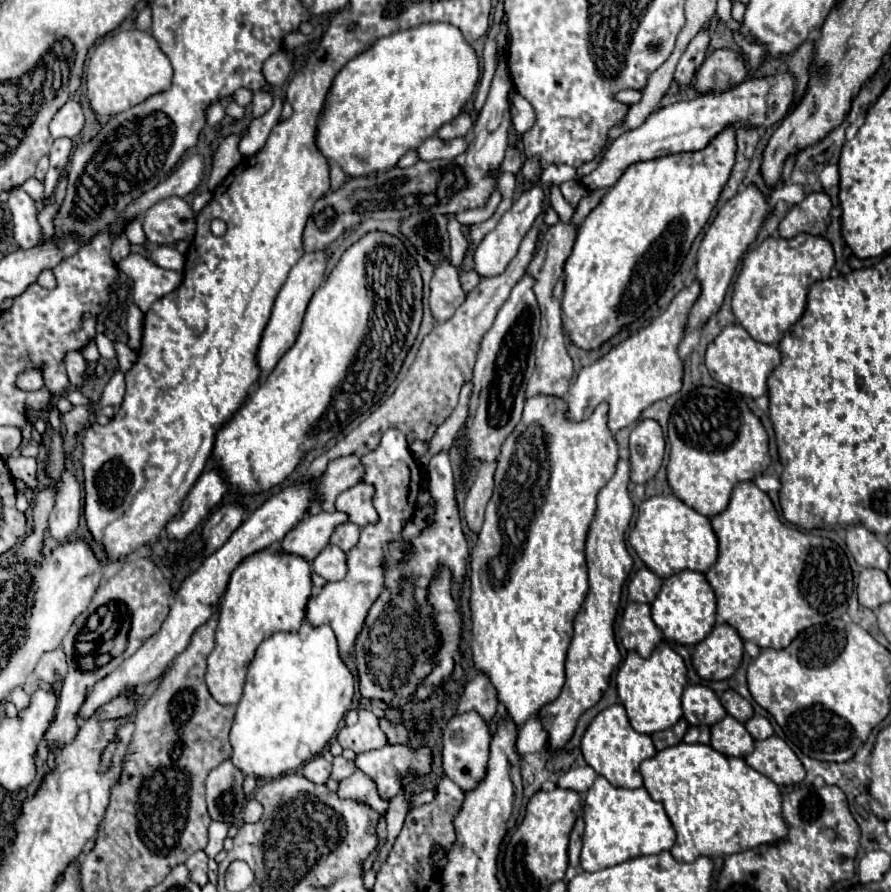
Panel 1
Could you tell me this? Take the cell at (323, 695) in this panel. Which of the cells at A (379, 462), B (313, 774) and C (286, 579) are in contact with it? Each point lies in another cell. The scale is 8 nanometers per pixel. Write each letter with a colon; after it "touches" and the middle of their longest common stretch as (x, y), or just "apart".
A: touches (336, 640)
B: touches (307, 761)
C: touches (254, 656)

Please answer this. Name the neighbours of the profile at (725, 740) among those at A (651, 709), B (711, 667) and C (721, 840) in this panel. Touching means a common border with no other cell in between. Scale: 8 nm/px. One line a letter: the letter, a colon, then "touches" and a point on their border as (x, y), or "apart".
A: apart
B: apart
C: touches (724, 753)

